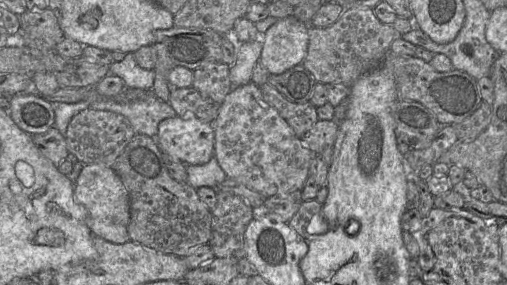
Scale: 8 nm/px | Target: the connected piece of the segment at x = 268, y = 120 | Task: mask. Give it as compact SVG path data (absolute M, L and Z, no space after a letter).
M252 81L233 87L222 103L218 117L209 124L215 133L213 156L228 179L245 185L265 198L301 191L309 177L310 163L315 154L302 143L278 112L265 102L259 87Z

